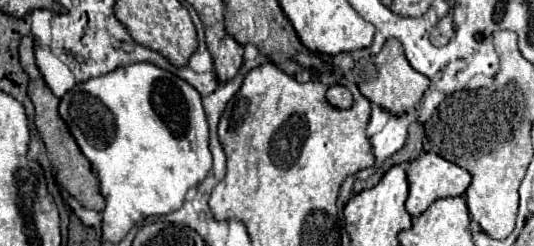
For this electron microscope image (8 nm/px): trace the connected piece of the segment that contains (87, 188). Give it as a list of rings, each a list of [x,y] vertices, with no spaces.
[[[24,37],[20,41],[20,63],[24,67],[24,71],[30,77],[28,83],[28,95],[36,107],[36,127],[40,131],[42,141],[46,143],[48,149],[48,157],[52,161],[52,165],[56,167],[56,179],[58,183],[86,209],[94,209],[94,211],[102,211],[106,207],[104,197],[100,195],[100,179],[98,175],[92,171],[90,161],[82,155],[78,143],[74,141],[70,129],[66,127],[66,123],[60,119],[58,115],[58,103],[60,99],[48,89],[44,77],[40,77],[40,69],[36,69],[36,57],[34,57],[34,39],[32,37]]]

